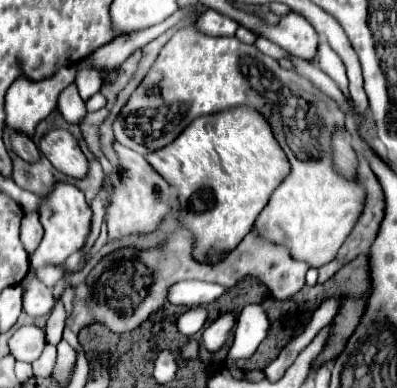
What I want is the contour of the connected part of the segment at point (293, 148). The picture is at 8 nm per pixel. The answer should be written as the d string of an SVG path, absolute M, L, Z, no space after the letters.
M195 23L179 29L161 49L147 79L137 87L125 109L119 113L113 131L121 145L147 155L175 141L195 117L237 105L253 105L259 113L265 115L275 133L275 139L287 153L293 167L291 175L273 191L267 207L257 217L257 231L261 237L285 245L295 259L307 261L311 267L327 265L333 261L339 247L353 231L353 225L365 207L365 189L361 187L359 179L347 179L333 169L331 139L337 129L345 127L345 113L341 107L337 107L337 101L321 93L309 79L301 77L295 71L283 69L275 59L263 55L255 45L245 45L237 37L209 37L205 33L199 33Z

